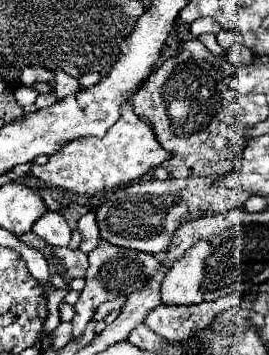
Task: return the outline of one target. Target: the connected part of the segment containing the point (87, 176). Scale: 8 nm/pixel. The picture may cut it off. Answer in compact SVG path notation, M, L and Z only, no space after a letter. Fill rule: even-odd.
M127 101L121 105L119 121L111 125L105 137L79 137L69 141L49 157L49 163L31 165L31 173L49 185L81 195L95 195L103 189L115 189L145 177L167 157L171 157L171 153L159 145L149 121L143 121L139 115L135 115L133 105Z

